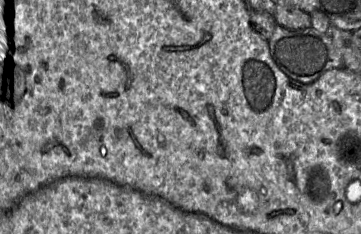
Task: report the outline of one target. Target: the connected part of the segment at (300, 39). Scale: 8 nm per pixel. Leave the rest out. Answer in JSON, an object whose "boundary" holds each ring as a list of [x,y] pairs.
{"boundary":[[[276,25],[268,40],[270,54],[278,68],[290,79],[311,84],[331,69],[343,68],[343,60],[329,33],[322,34],[313,28],[289,30]]]}

